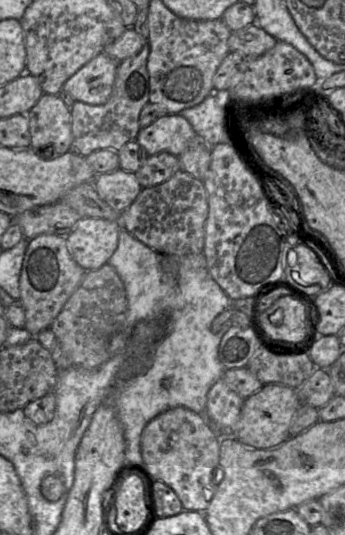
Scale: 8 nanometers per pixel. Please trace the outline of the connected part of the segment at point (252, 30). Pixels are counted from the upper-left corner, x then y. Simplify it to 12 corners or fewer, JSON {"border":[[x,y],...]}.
{"border":[[257,23],[232,31],[230,51],[258,57],[277,40]]}

